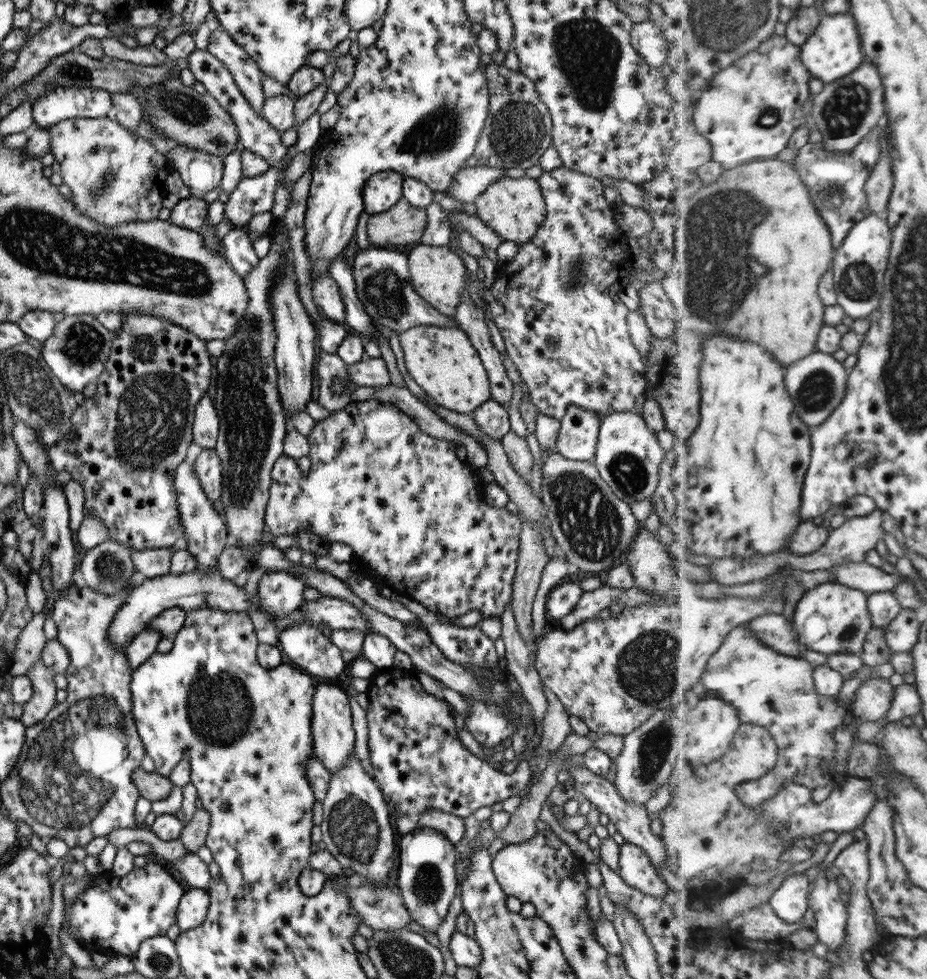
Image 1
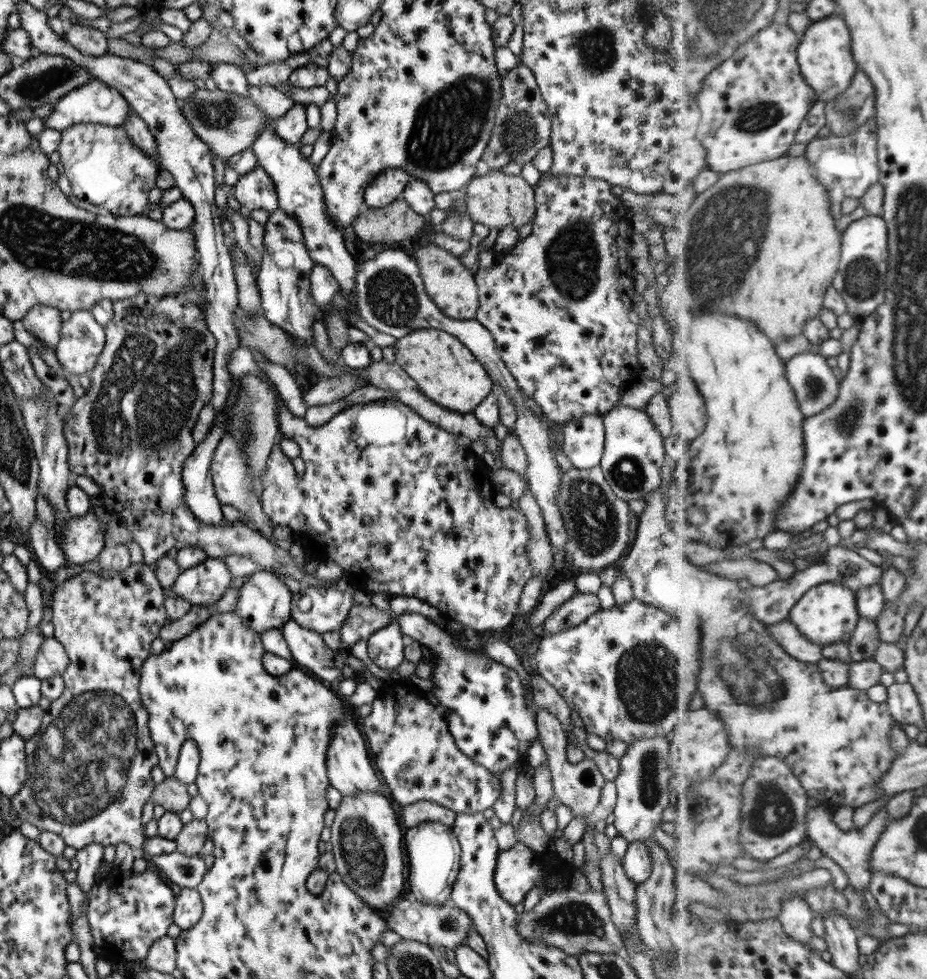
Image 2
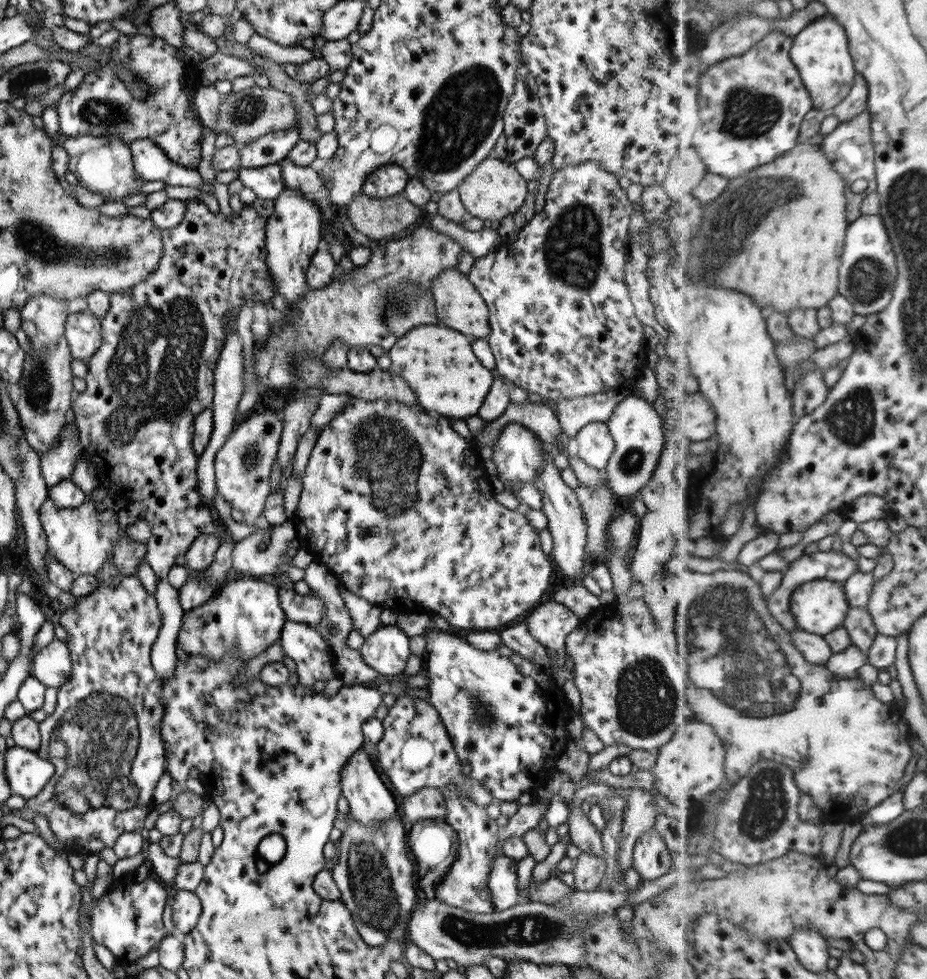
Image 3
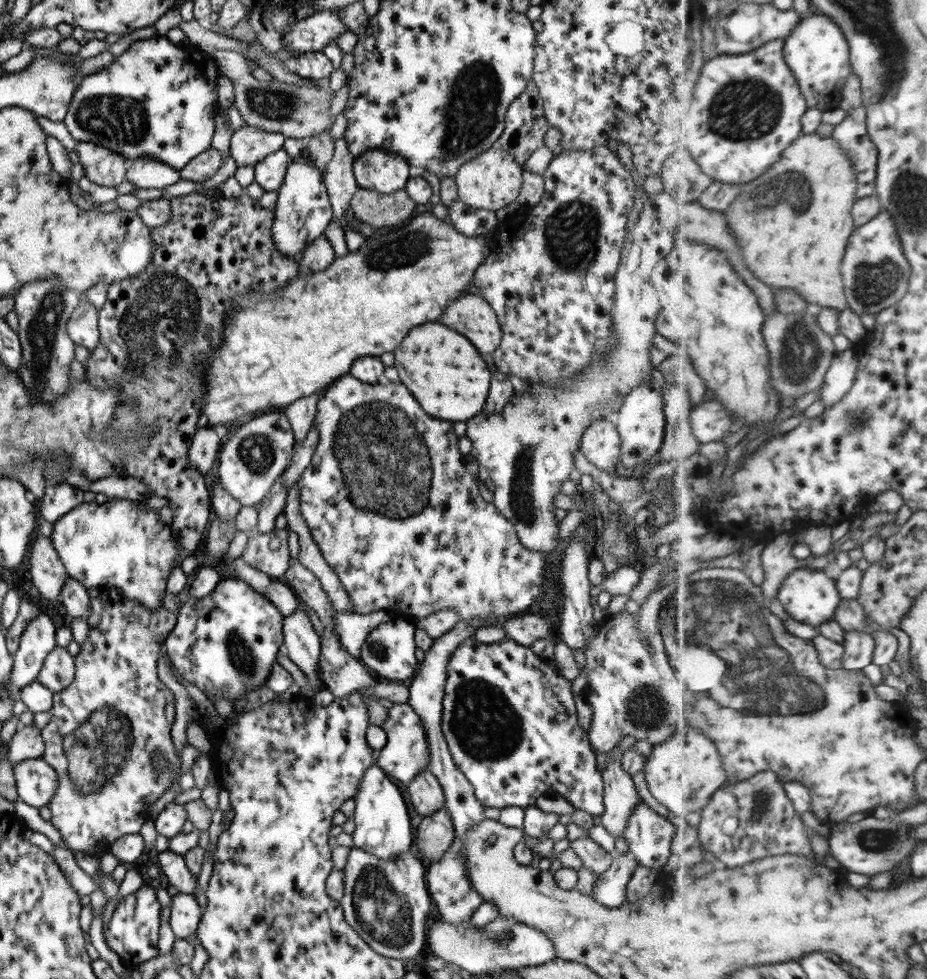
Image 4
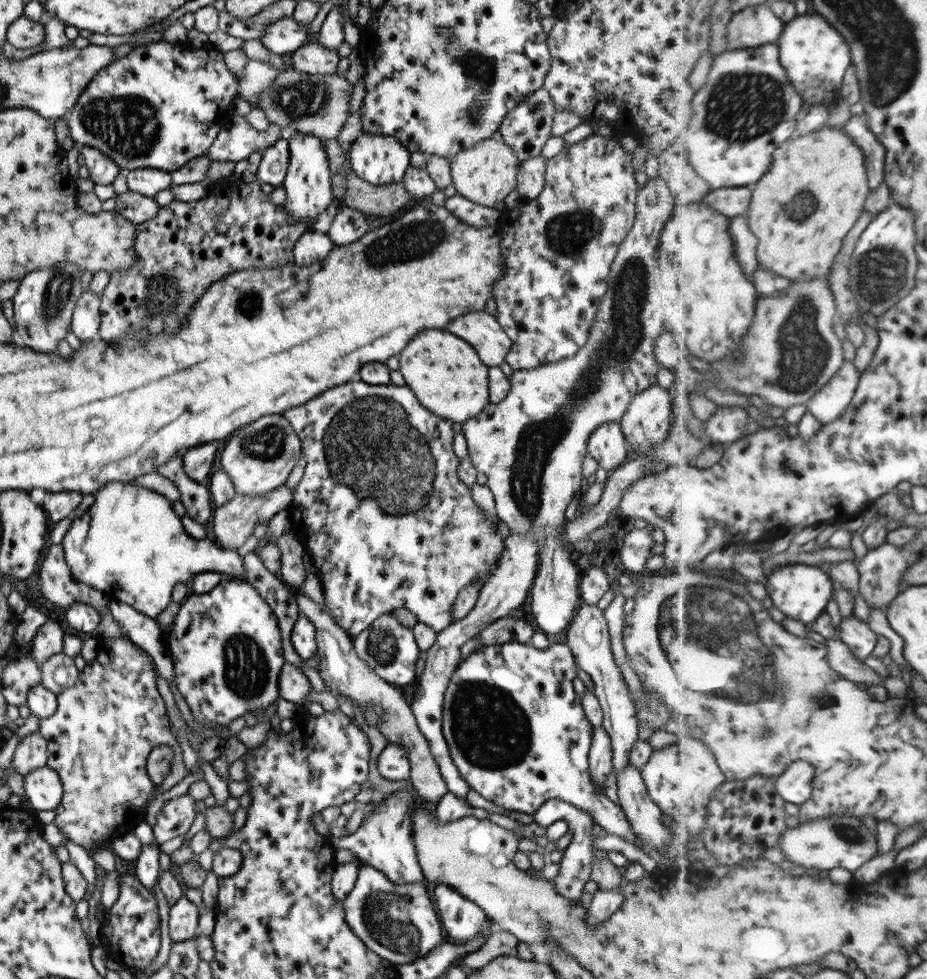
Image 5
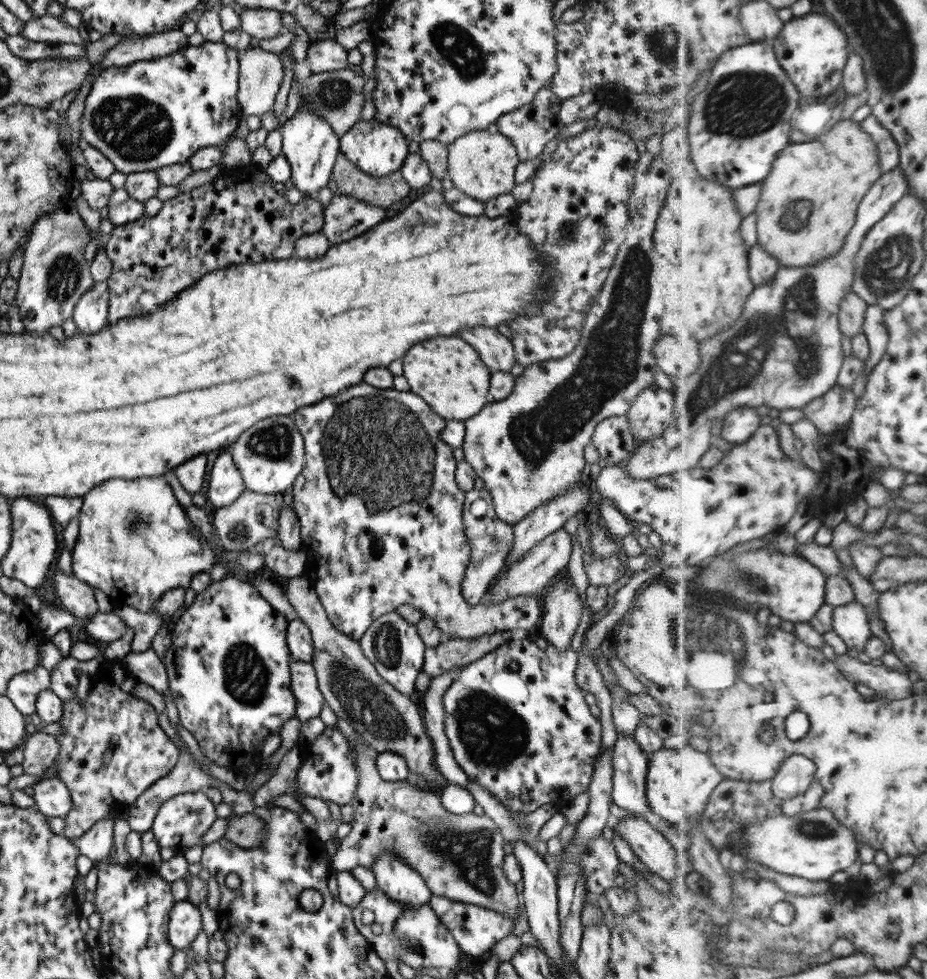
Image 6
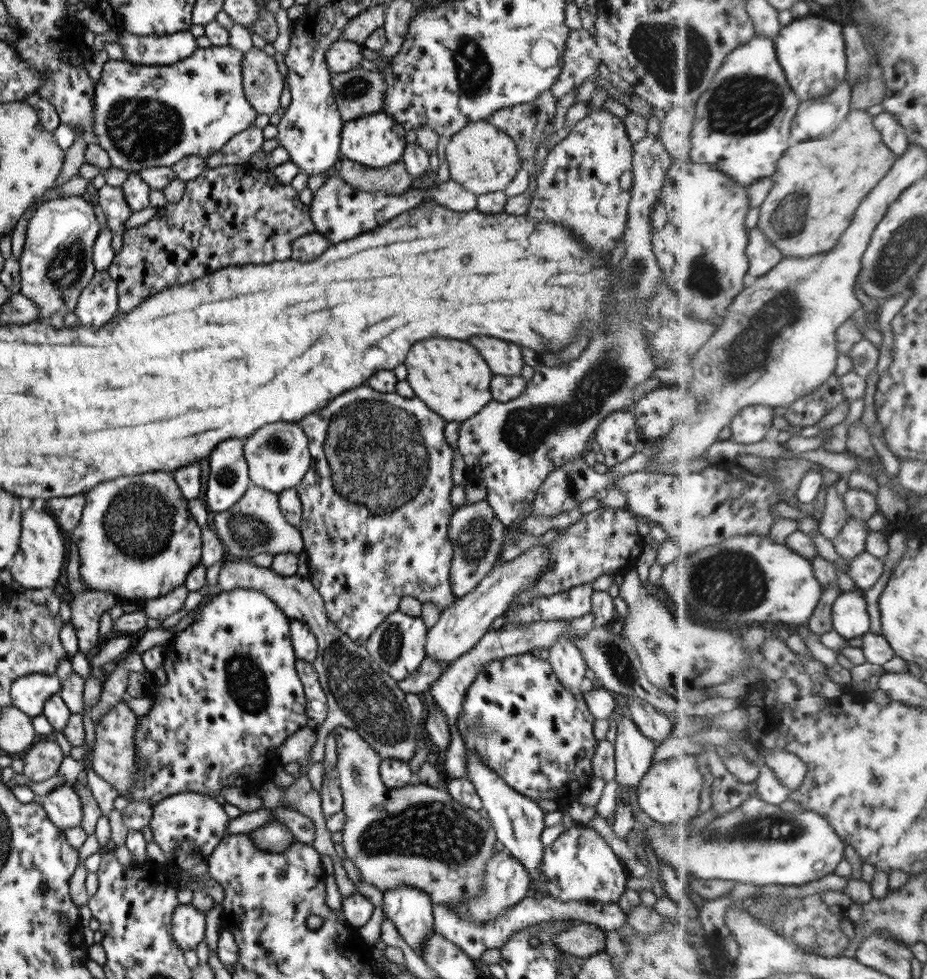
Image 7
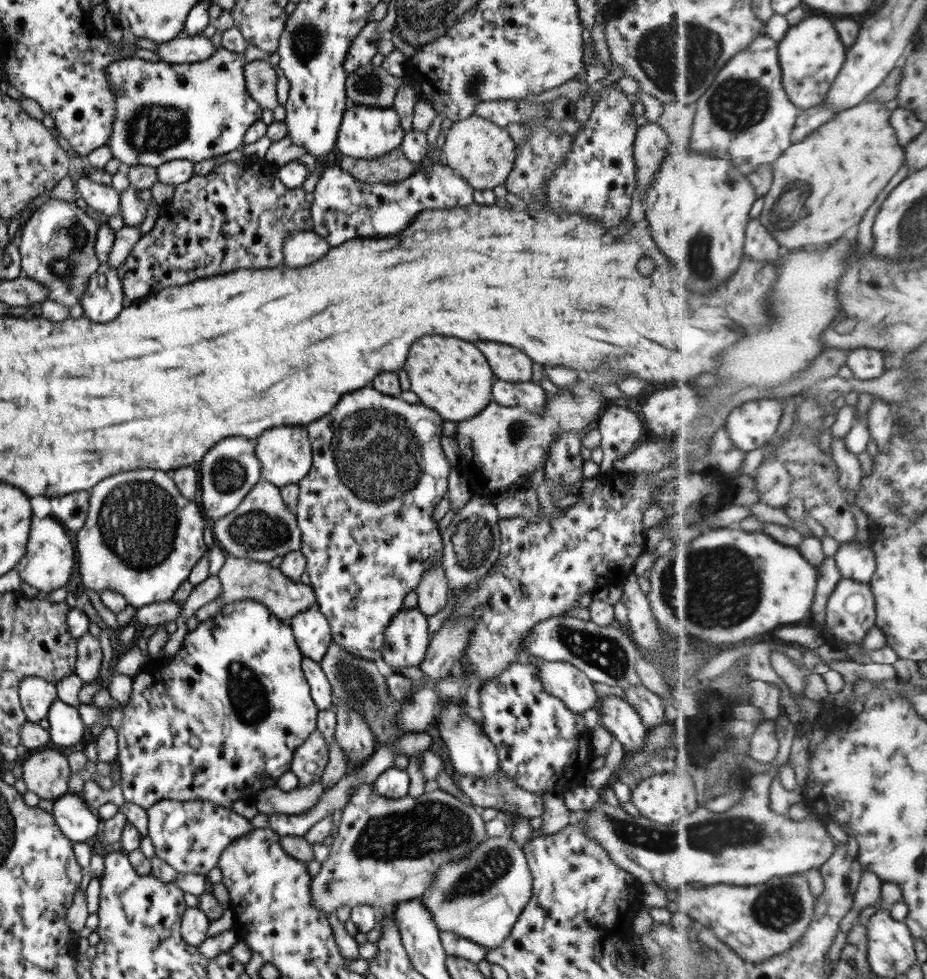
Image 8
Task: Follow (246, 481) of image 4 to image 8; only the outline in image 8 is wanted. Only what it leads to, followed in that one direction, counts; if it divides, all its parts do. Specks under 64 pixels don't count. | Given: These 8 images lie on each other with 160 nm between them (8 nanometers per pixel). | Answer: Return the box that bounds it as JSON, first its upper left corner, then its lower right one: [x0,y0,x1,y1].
[255,425,311,487]

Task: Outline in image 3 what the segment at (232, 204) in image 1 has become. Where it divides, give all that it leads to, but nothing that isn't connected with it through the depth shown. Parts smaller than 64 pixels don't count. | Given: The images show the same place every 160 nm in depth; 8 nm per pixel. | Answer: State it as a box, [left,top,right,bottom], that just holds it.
[236,163,284,200]

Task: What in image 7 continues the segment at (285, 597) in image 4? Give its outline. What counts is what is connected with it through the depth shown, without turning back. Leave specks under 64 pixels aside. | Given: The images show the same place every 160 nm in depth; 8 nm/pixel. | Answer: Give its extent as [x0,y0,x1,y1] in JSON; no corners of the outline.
[71,472,202,603]

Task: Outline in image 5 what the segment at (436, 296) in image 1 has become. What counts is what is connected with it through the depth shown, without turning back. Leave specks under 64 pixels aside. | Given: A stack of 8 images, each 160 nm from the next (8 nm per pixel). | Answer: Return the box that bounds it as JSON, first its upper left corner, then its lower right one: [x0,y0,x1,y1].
[447,310,511,367]

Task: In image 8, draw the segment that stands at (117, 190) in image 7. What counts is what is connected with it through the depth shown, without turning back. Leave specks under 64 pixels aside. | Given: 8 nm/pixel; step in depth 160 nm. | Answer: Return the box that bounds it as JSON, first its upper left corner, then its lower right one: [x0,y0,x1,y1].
[75,173,120,219]

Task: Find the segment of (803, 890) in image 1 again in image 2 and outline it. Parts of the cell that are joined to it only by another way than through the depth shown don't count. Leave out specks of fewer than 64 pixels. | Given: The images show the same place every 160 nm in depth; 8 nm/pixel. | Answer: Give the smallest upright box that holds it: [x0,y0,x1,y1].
[778,895,816,947]

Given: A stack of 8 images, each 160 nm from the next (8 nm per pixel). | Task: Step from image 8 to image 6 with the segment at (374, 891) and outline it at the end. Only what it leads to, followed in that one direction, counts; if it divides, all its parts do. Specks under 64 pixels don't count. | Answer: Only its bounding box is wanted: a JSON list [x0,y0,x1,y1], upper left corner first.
[331,717,519,920]

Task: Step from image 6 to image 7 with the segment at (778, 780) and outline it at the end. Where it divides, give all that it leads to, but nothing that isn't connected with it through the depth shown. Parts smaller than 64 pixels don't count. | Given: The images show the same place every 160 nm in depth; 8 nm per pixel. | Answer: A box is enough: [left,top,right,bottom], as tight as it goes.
[765,748,808,791]

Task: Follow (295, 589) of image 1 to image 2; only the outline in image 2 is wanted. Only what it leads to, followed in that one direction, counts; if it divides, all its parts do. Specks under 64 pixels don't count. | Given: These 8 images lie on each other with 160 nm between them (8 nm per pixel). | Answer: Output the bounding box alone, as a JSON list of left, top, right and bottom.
[233,570,292,636]

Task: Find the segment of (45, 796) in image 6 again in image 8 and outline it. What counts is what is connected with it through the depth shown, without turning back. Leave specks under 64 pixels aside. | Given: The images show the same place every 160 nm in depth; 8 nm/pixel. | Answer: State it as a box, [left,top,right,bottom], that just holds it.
[53,793,101,843]

